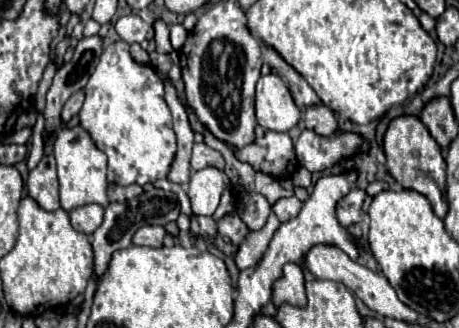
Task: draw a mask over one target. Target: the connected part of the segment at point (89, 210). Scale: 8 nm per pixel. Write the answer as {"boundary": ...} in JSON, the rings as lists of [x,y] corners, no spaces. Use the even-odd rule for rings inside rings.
{"boundary":[[[88,204],[88,206],[74,208],[70,212],[70,224],[78,232],[92,234],[102,224],[102,212],[104,212],[104,208],[98,206],[98,204]]]}

